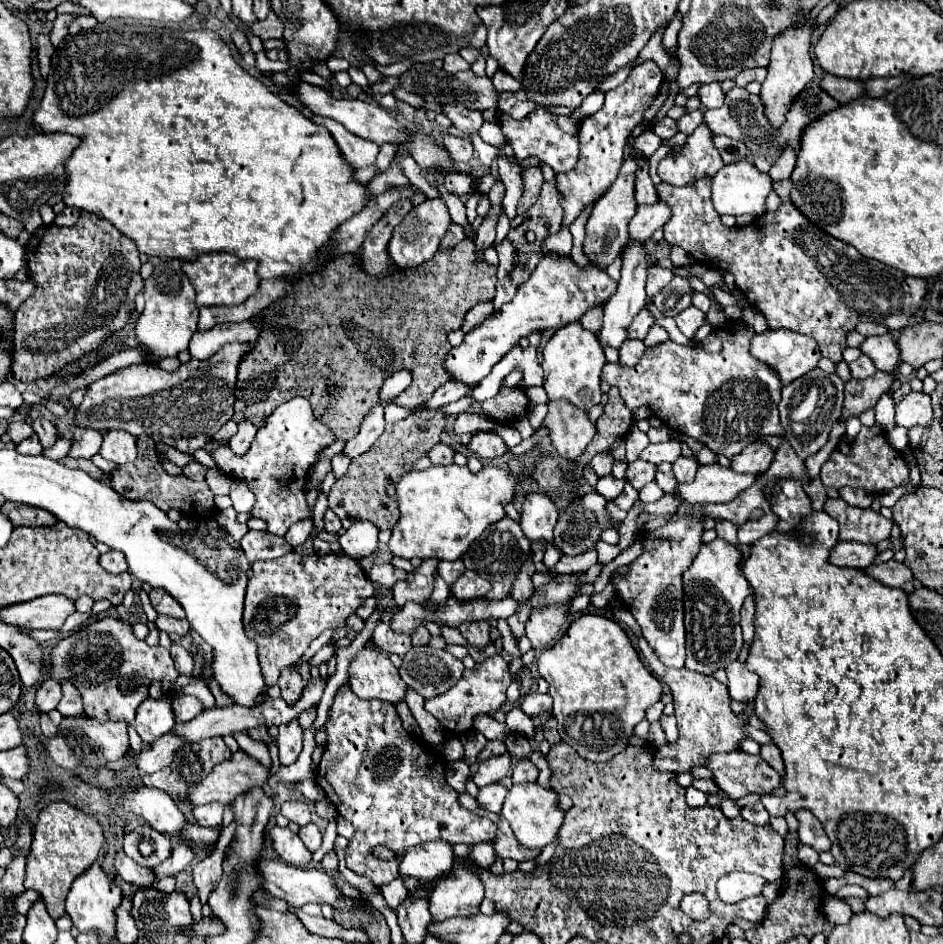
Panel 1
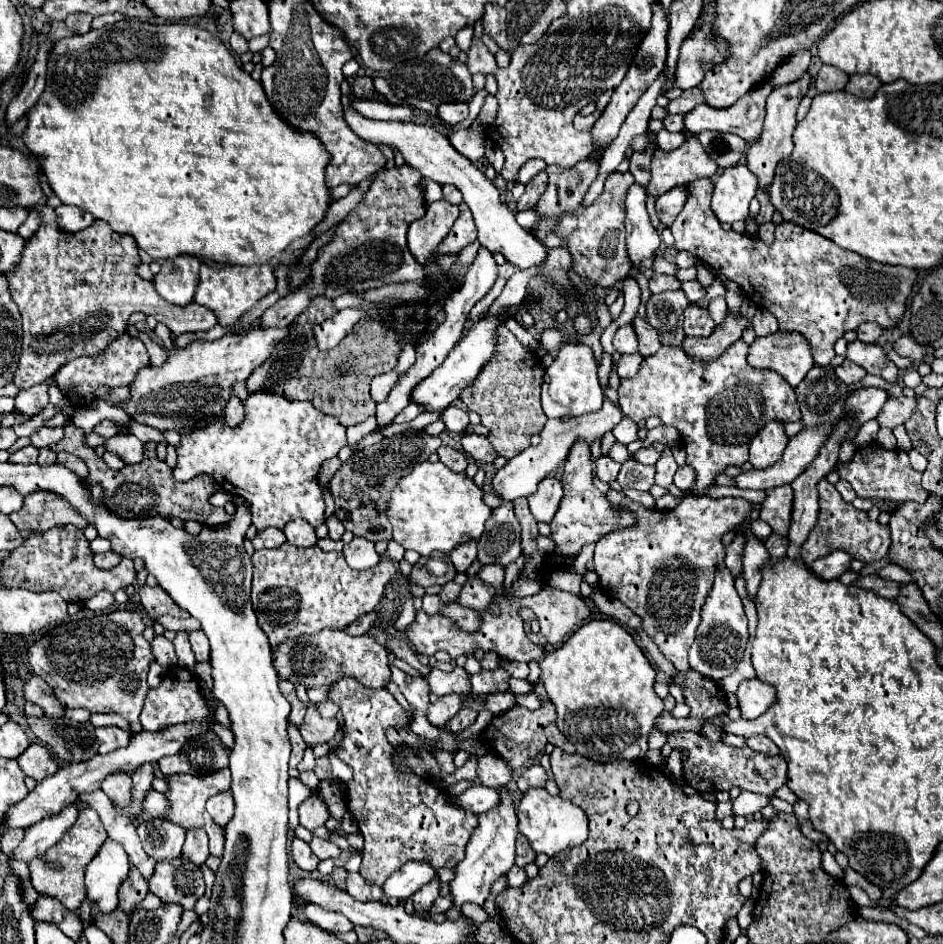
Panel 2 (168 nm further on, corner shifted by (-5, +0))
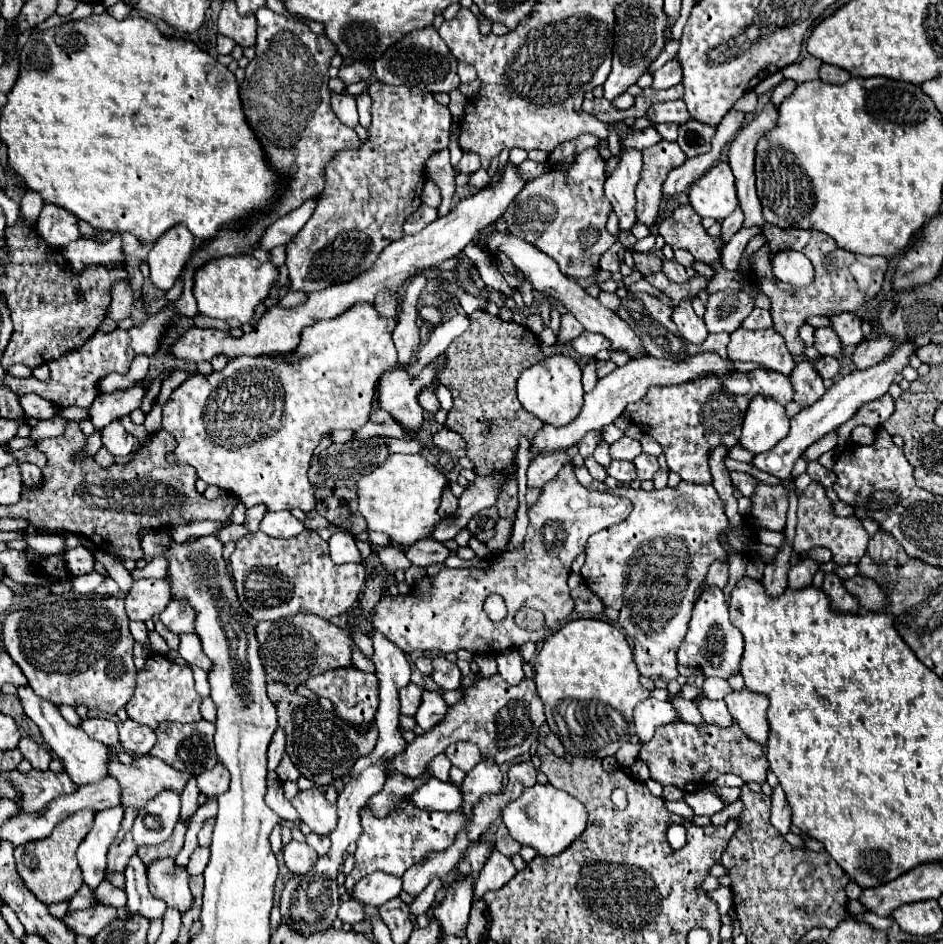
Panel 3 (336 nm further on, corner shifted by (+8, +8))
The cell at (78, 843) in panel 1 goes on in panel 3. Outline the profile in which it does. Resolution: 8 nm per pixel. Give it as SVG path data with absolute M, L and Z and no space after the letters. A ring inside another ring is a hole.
M78 810L74 814L70 814L68 818L64 818L62 822L58 822L58 826L54 828L54 832L38 842L28 842L24 846L18 846L14 850L14 858L16 858L16 868L20 878L24 880L24 884L28 886L28 890L44 904L50 902L64 902L70 900L76 890L82 886L82 872L76 860L76 850L80 846L80 842L86 838L86 834L90 832L94 822L94 812L92 810Z

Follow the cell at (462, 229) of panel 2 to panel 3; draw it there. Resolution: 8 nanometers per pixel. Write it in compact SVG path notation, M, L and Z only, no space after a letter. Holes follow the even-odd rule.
M506 162L504 172L502 172L502 180L498 180L496 184L482 188L474 196L462 200L454 210L450 210L450 214L436 218L422 232L412 234L412 236L404 236L398 242L392 242L390 246L386 246L386 250L382 250L382 254L378 256L374 266L370 270L362 272L358 278L352 278L350 282L342 282L336 286L328 286L326 290L320 290L320 292L312 292L312 294L308 294L308 300L300 306L292 306L292 308L274 306L268 314L264 314L258 320L256 326L252 326L250 332L242 334L240 338L234 338L222 330L214 330L214 328L200 330L194 326L172 344L172 354L176 358L184 358L184 360L192 360L192 362L212 360L216 354L226 354L228 358L236 358L242 354L246 354L246 356L286 354L286 352L294 350L292 348L294 344L298 344L298 338L300 338L300 332L304 326L312 326L318 320L336 318L338 314L346 312L356 302L374 302L374 298L380 290L398 292L400 286L410 276L414 276L422 270L428 270L428 268L434 268L436 264L440 264L448 258L458 256L470 240L478 238L478 234L484 228L494 224L504 214L508 204L516 198L516 194L524 186L526 186L526 178L520 176L518 166L512 162Z

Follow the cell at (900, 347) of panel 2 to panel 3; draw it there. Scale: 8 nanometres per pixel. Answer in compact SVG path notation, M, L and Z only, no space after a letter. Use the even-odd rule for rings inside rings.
M872 338L872 340L864 340L856 346L854 354L852 354L852 362L856 366L856 370L866 370L876 366L878 362L882 362L890 350L894 350L894 338Z

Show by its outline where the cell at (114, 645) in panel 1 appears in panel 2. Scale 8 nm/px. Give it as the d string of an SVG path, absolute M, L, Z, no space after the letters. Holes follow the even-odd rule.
M115 610L105 616L81 618L73 622L65 622L49 630L39 642L29 648L29 664L37 676L41 676L53 690L59 702L65 708L87 708L89 712L103 714L119 714L129 724L139 720L147 686L147 672L153 664L153 654L149 642L143 638L143 618L135 610Z

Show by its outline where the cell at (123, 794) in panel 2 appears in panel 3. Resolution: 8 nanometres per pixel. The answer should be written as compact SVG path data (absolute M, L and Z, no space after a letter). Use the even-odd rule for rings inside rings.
M18 686L16 692L18 692L18 698L20 698L20 702L22 702L24 714L40 728L40 734L42 734L44 742L46 742L46 744L50 746L50 750L56 752L56 756L62 760L64 770L66 770L68 776L76 782L76 786L90 784L90 782L98 782L98 780L106 778L108 748L102 746L102 742L96 742L96 740L92 740L90 736L86 736L80 728L70 726L70 724L62 718L58 706L54 706L54 704L50 704L48 700L36 696L30 686Z

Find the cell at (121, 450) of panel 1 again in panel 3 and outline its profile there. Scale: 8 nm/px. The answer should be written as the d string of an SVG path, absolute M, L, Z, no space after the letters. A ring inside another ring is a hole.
M120 420L118 422L110 422L110 426L104 426L100 430L100 436L102 436L102 444L114 456L126 456L136 446L134 436L130 432L126 432L126 428L120 424Z

